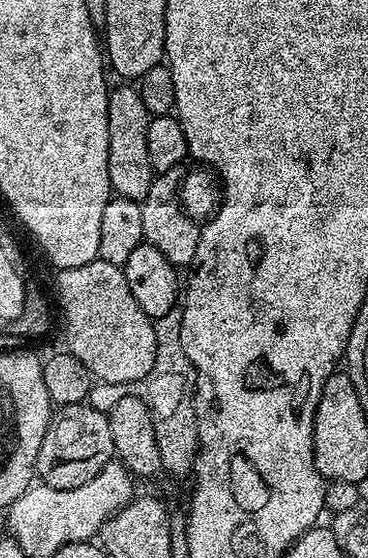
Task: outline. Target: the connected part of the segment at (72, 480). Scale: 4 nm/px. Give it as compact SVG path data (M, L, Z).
M90 403L65 404L52 415L49 426L45 430L45 438L41 438L41 450L37 450L37 462L35 470L38 479L49 488L76 488L85 486L89 478L97 478L104 466L112 463L115 456L113 446L113 434L109 434L108 413L98 412L90 408Z

